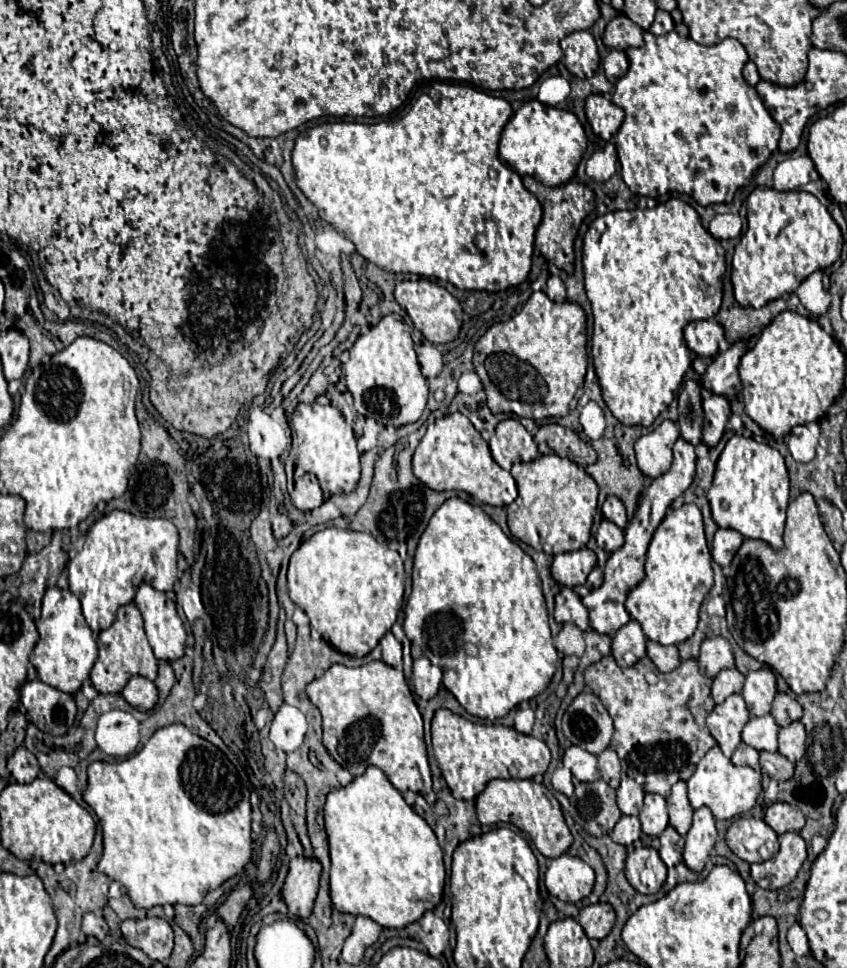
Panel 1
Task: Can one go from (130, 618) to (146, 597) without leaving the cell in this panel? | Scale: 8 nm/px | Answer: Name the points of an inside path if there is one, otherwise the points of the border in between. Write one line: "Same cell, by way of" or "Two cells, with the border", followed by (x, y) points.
Two cells, with the border (134, 602), (144, 619), (144, 628), (149, 645), (153, 648), (155, 657), (158, 660)

